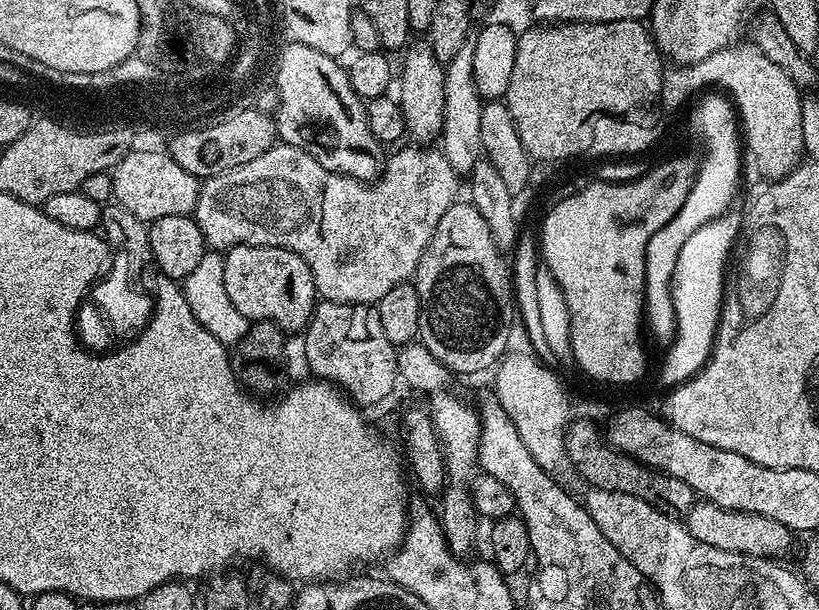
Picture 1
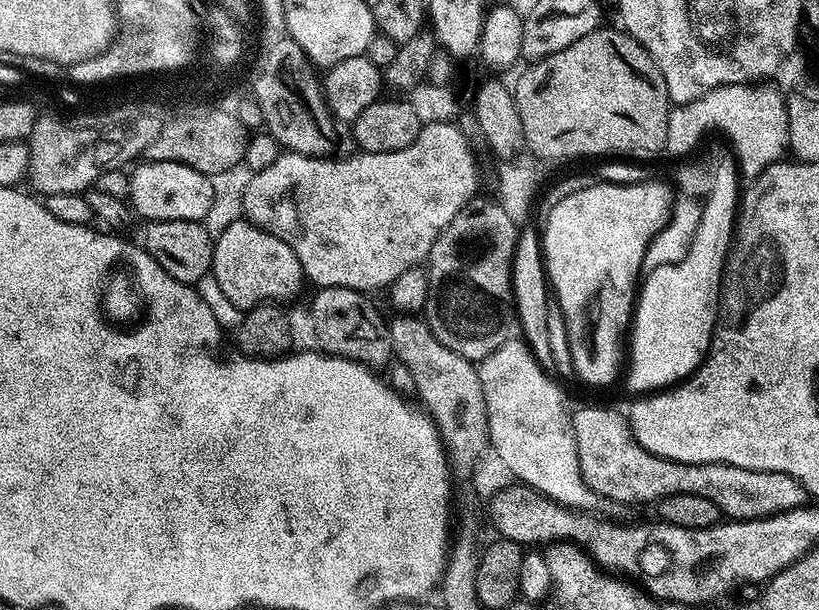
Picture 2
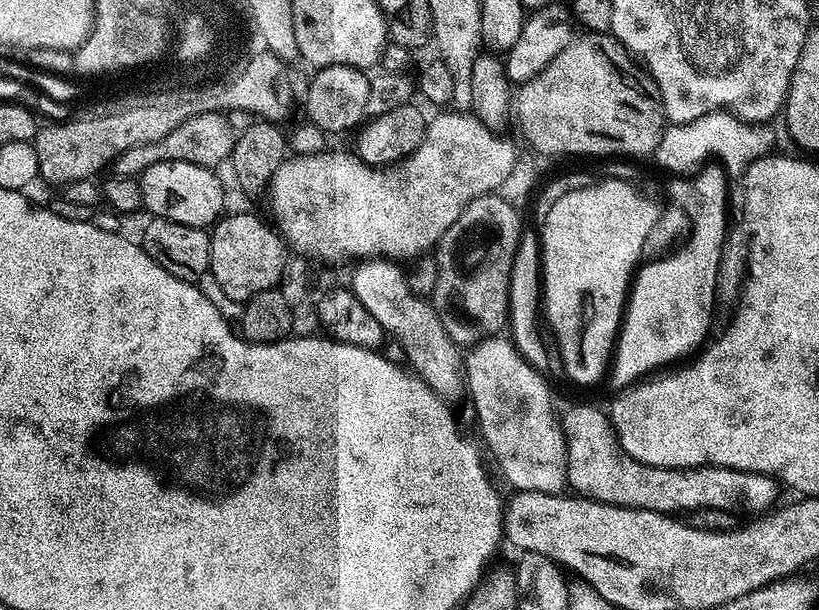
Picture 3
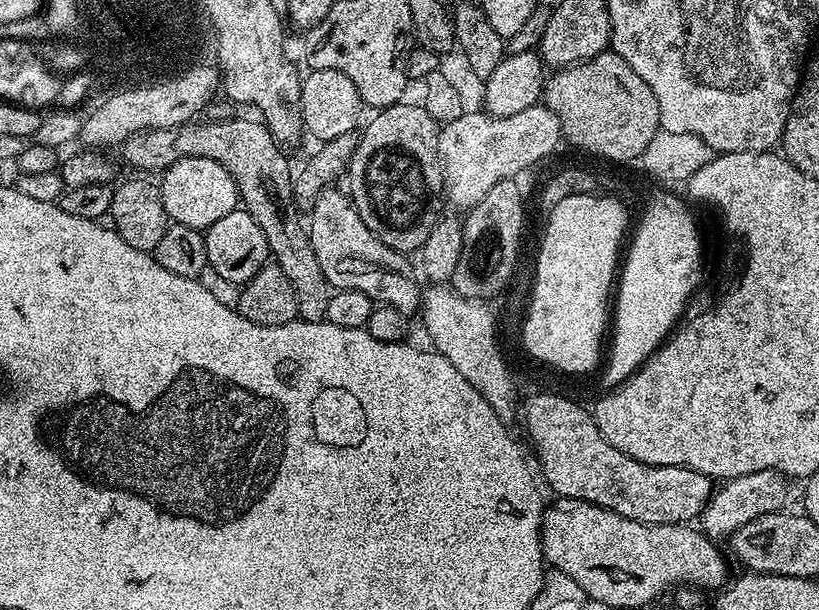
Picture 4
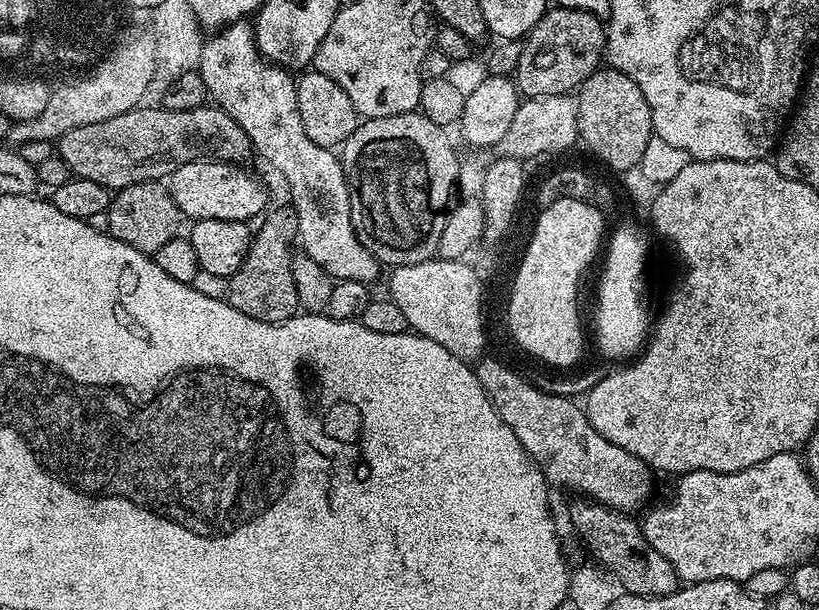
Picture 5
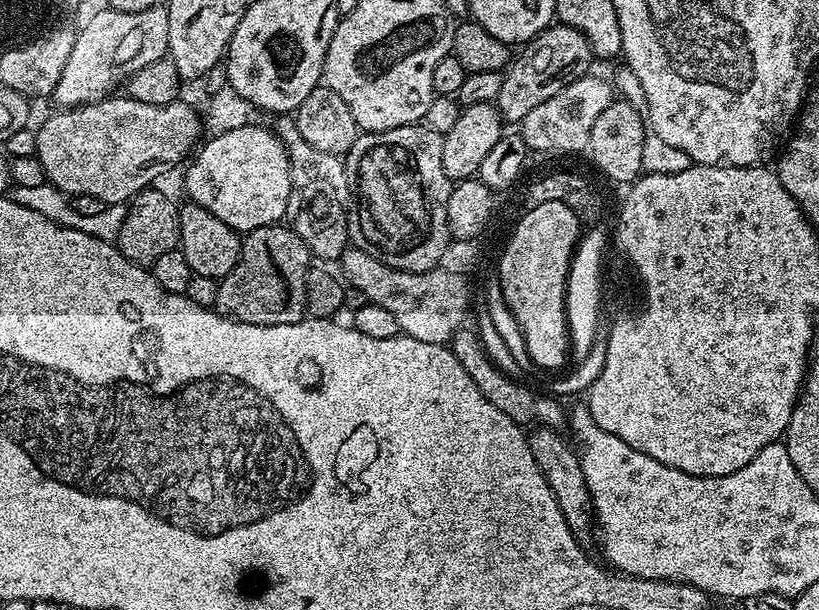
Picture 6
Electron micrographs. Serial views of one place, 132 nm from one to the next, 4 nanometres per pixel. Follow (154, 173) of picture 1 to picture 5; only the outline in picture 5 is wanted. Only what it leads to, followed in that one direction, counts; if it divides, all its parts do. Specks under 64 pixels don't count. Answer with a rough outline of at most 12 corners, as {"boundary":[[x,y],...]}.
{"boundary":[[195,160],[170,177],[189,221],[251,221],[264,188],[236,162]]}

